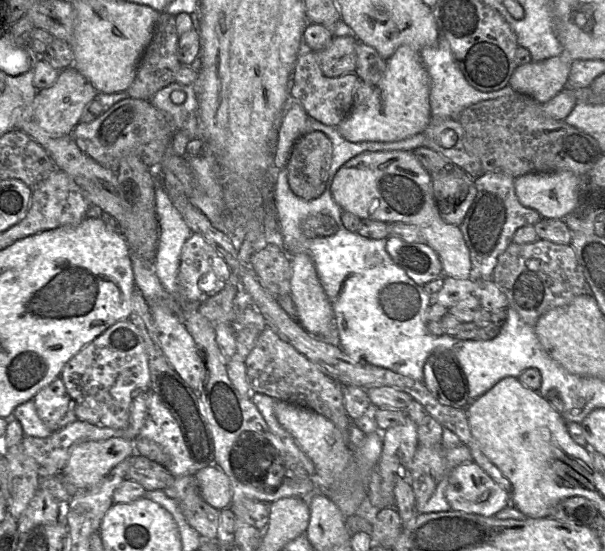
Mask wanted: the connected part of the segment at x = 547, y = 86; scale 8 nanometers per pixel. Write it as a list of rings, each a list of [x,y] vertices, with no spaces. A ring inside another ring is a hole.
[[[563,52],[557,57],[516,67],[508,86],[540,103],[548,102],[567,87],[572,60]]]

